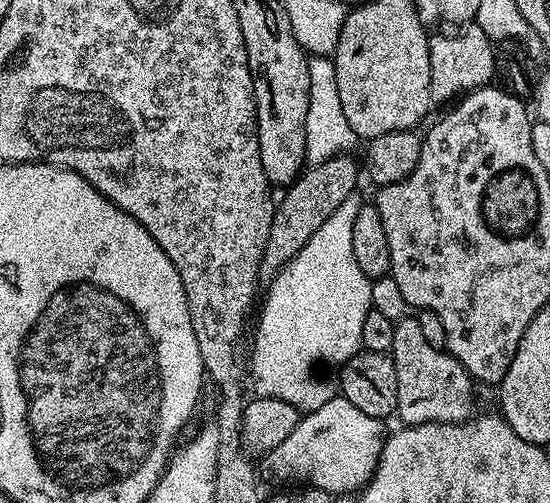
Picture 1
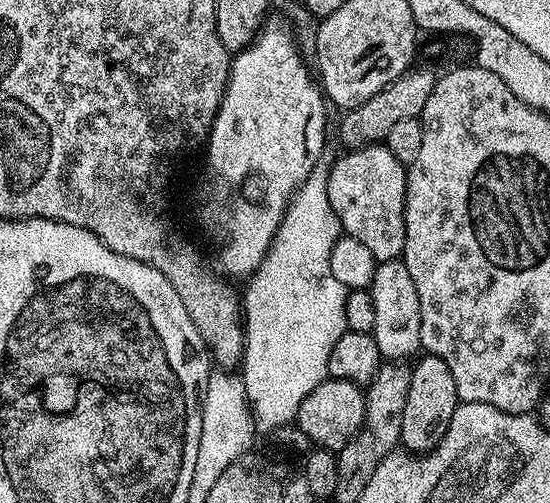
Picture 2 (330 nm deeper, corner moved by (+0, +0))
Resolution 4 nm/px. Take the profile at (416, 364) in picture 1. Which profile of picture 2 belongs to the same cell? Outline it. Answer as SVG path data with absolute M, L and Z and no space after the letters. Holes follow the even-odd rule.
M403 259L377 263L370 291L374 298L374 330L371 334L376 340L381 357L388 362L404 362L409 359L407 356L415 357L420 348L420 303L418 290L414 290L414 278L410 278L410 270L406 270Z

